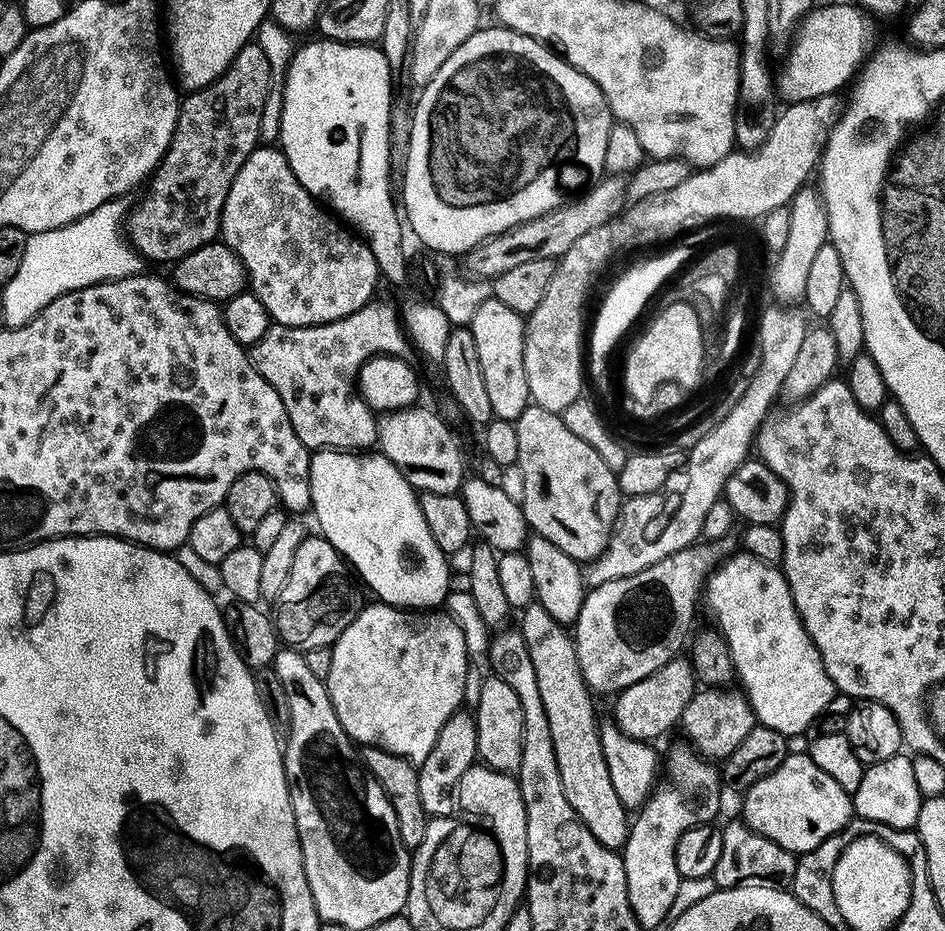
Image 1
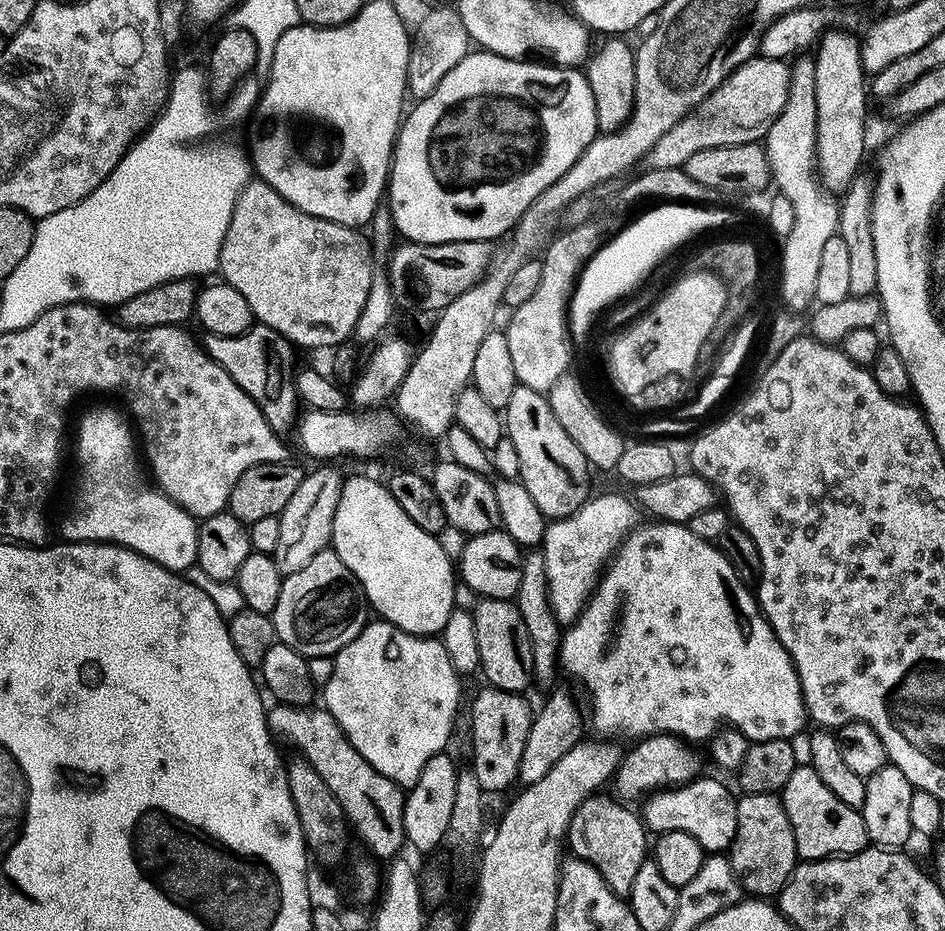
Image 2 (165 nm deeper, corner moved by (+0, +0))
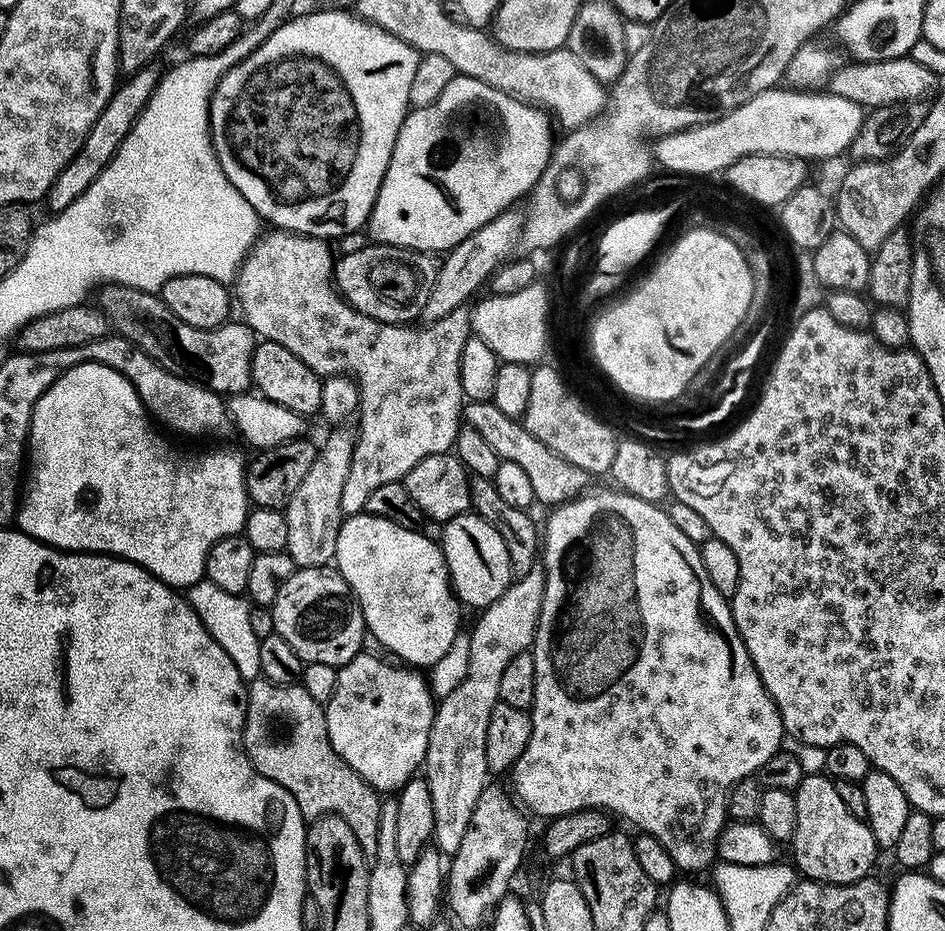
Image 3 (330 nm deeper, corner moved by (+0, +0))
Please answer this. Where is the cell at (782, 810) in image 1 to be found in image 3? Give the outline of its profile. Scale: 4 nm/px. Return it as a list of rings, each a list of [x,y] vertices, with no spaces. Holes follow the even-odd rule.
[[[824,774],[804,776],[794,795],[798,806],[798,826],[794,826],[794,834],[790,841],[790,860],[797,873],[805,880],[817,880],[823,884],[853,884],[865,879],[871,873],[868,871],[876,864],[878,845],[870,826],[861,817],[846,810],[846,802],[842,802],[836,789],[836,780]]]

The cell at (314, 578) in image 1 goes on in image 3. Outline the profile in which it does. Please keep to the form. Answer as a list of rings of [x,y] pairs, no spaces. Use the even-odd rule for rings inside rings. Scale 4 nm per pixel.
[[[335,566],[297,568],[290,582],[286,582],[282,590],[278,590],[278,598],[272,603],[271,609],[276,627],[275,635],[286,638],[286,642],[294,646],[294,650],[305,662],[325,663],[339,670],[343,664],[361,655],[363,648],[360,647],[364,644],[364,636],[366,640],[364,615],[352,587],[346,582],[339,568]]]

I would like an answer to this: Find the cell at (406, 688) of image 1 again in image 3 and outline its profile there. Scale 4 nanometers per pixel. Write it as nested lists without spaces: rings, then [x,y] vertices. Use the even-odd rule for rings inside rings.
[[[367,654],[355,656],[339,668],[333,696],[324,709],[336,753],[381,794],[397,793],[421,771],[438,705],[419,671],[392,664]]]

